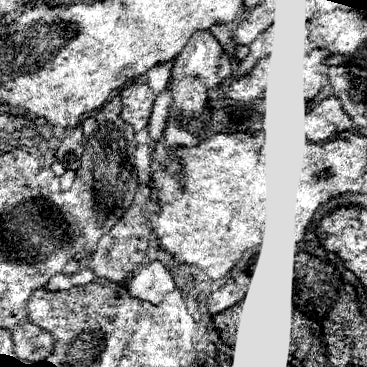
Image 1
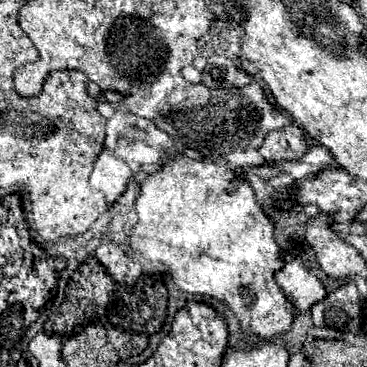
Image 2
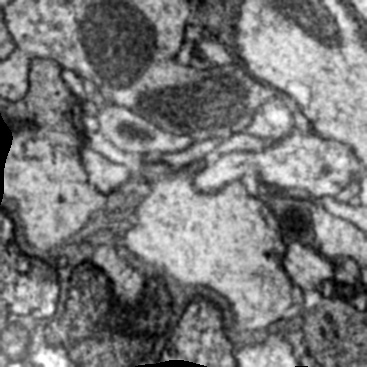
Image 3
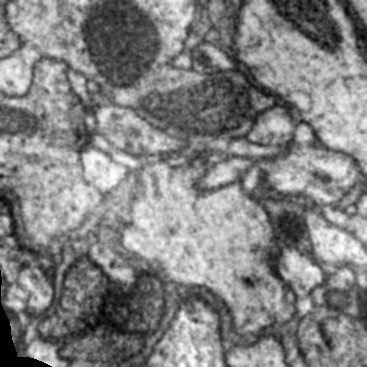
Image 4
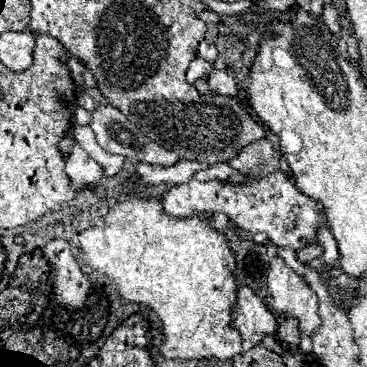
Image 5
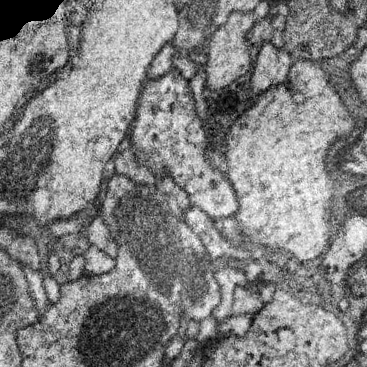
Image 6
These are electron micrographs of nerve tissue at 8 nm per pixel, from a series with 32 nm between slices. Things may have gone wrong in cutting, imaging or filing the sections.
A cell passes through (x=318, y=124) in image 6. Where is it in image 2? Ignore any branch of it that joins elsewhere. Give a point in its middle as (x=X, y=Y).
(x=193, y=216)

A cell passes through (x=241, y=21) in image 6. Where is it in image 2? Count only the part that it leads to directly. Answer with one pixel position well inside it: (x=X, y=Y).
(x=337, y=259)

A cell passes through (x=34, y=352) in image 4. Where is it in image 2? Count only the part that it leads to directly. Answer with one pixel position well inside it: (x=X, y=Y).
(x=47, y=348)

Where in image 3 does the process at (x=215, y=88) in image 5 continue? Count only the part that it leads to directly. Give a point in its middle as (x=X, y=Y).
(x=209, y=54)

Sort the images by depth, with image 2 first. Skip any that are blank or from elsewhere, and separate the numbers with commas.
2, 1, 4, 3, 5, 6

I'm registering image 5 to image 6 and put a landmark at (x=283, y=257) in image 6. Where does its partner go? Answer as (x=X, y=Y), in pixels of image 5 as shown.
(x=93, y=221)

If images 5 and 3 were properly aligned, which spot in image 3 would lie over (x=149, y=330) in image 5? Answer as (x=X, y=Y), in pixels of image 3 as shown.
(x=213, y=313)

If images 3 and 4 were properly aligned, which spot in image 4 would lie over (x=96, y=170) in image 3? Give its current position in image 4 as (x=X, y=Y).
(x=94, y=170)

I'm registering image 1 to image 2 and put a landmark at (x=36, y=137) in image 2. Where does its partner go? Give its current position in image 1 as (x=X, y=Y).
(x=102, y=347)

